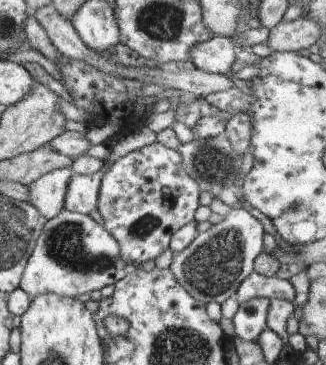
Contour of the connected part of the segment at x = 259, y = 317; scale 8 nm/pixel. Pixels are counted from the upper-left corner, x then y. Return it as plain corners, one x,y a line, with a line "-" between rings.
262,298
240,303
240,308
232,319
233,338
246,342
258,340
260,333
267,328
268,305
270,305
270,299

